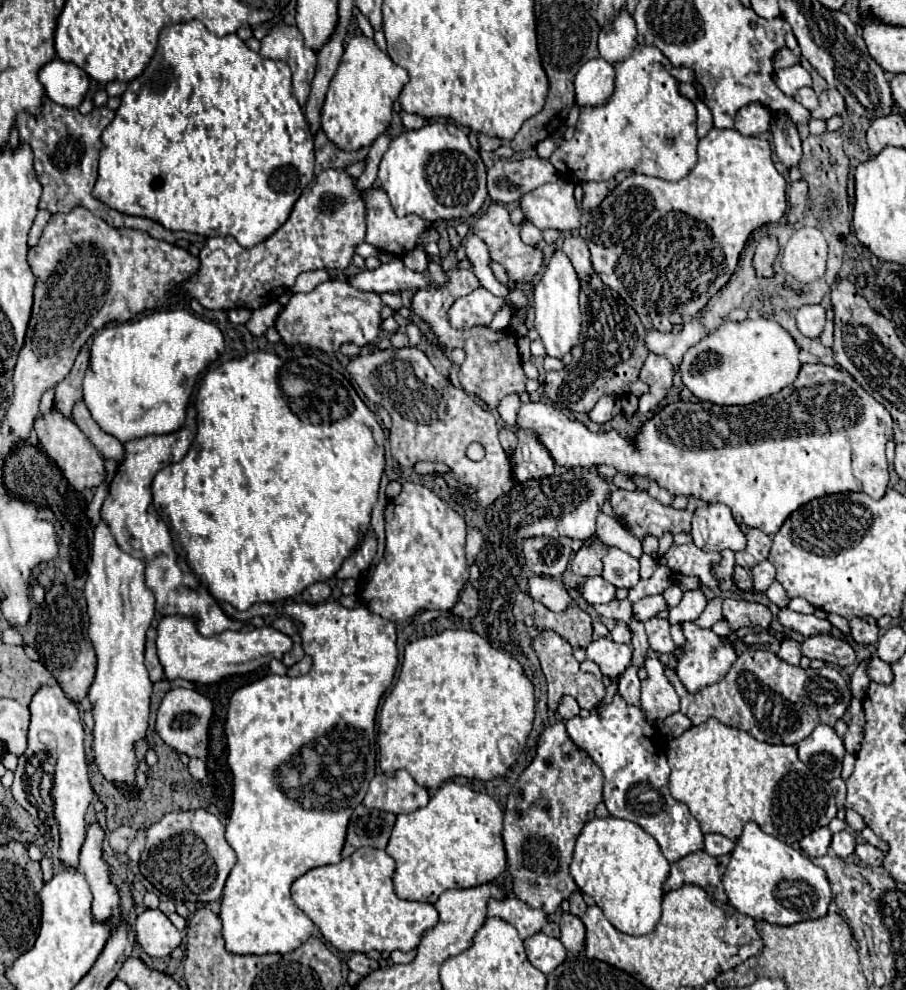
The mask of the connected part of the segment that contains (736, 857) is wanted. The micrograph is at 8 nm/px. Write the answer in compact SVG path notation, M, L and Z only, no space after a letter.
M745 823L743 835L731 853L723 887L729 903L755 921L763 919L773 925L795 925L807 919L819 919L831 903L831 887L821 867L813 865L807 855L787 843L763 833L757 823Z

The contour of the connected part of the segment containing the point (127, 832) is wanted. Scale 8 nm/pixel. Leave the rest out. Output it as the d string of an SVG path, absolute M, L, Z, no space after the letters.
M119 827L119 829L115 829L115 831L111 831L109 835L107 835L107 841L109 841L109 845L111 845L111 849L117 853L117 855L121 855L121 853L125 853L127 851L127 847L129 847L129 843L135 839L135 831L131 829L131 827Z

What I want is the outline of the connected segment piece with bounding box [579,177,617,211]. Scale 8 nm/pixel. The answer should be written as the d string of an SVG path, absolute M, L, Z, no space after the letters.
M609 179L609 181L585 181L579 183L583 189L583 199L581 199L581 209L585 211L595 211L599 207L599 203L615 189L617 179Z

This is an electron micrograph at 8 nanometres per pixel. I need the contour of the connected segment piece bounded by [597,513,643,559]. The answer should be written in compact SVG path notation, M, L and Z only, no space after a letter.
M597 513L597 535L601 537L603 543L611 545L611 547L619 547L621 551L629 553L631 557L639 559L641 557L641 541L637 537L631 537L621 523L605 513Z

